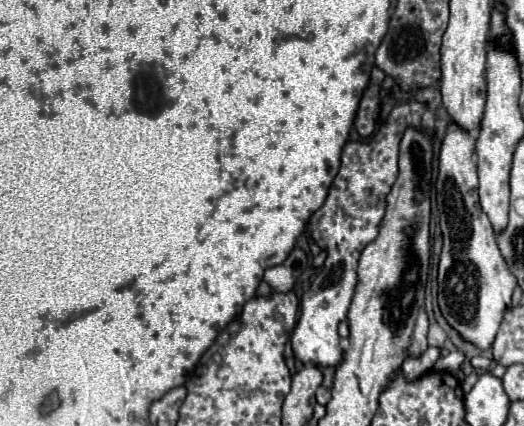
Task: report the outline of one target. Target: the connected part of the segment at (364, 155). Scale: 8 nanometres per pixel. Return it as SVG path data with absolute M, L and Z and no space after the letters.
M408 100L396 104L378 132L364 142L348 142L342 150L340 170L328 190L328 198L308 220L312 240L326 250L324 266L318 270L312 286L302 296L298 324L292 332L292 348L300 362L314 362L318 366L336 366L342 358L338 346L338 324L346 320L358 284L358 258L366 244L378 236L378 226L386 212L386 196L394 184L398 170L398 142L406 128L424 130L422 116L428 110L426 102Z

